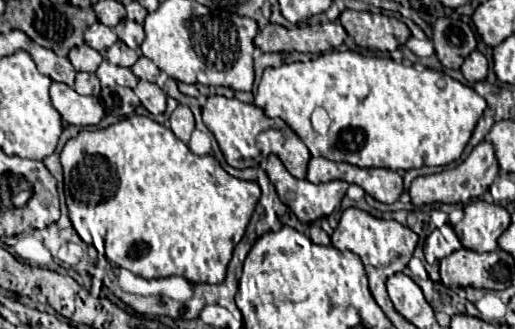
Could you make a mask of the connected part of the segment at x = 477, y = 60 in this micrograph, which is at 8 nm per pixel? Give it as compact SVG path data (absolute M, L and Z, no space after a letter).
M479 50L471 52L471 54L465 58L463 66L461 66L461 72L463 72L463 76L465 76L469 82L485 80L485 78L487 78L487 70L489 70L487 58L485 58Z

